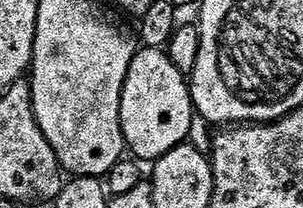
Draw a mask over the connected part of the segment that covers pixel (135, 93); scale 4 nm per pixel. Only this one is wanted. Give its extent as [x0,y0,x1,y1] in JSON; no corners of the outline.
[120,48,194,163]

